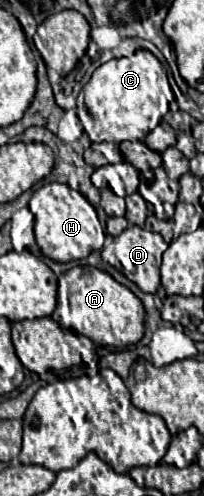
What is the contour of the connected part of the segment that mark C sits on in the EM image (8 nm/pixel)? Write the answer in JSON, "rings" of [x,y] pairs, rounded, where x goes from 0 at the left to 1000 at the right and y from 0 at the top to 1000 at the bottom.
{"rings":[[[676,101],[642,117],[574,117],[495,129],[402,177],[368,218],[446,286],[711,282],[819,226],[877,224],[858,190],[789,125],[725,101]]]}

